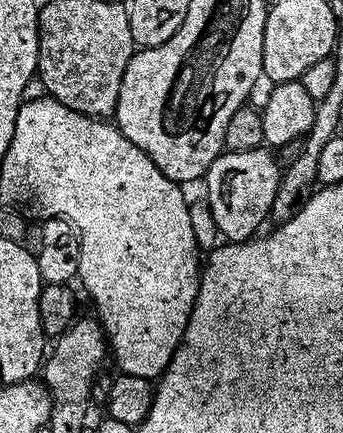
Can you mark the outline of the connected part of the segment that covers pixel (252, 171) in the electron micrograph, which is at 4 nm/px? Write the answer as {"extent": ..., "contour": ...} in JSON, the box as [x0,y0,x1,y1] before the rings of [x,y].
{"extent":[205,147,280,241],"contour":[[[266,147],[240,152],[224,150],[215,159],[213,166],[209,166],[205,177],[205,203],[209,206],[213,222],[217,222],[217,230],[224,241],[250,240],[262,229],[259,227],[263,223],[268,223],[280,175],[276,153]]]}

